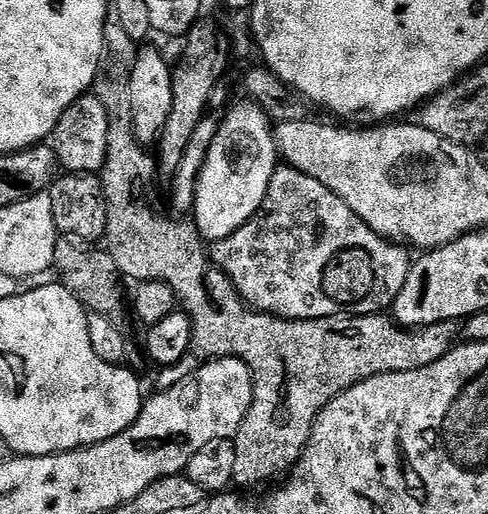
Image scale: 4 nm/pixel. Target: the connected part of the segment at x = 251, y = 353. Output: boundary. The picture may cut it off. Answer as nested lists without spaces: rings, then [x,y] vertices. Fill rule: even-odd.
[[[115,17],[106,22],[103,45],[105,48],[101,54],[101,64],[91,91],[99,97],[99,101],[103,101],[103,109],[107,109],[109,122],[107,161],[99,173],[103,197],[107,201],[104,250],[109,252],[126,280],[133,279],[132,281],[137,283],[163,281],[171,285],[171,289],[177,294],[178,304],[193,322],[191,353],[199,361],[224,357],[242,359],[249,366],[253,374],[253,404],[247,417],[243,417],[243,425],[239,425],[232,438],[235,445],[233,483],[241,487],[257,487],[268,479],[280,480],[288,476],[294,465],[301,460],[301,454],[309,444],[319,413],[332,399],[339,397],[339,393],[351,389],[355,384],[376,375],[388,371],[423,369],[439,361],[439,357],[452,351],[458,342],[458,324],[454,321],[443,321],[426,327],[406,329],[385,313],[350,313],[322,319],[280,319],[277,315],[267,315],[264,311],[250,307],[235,289],[231,277],[227,277],[227,273],[223,273],[223,269],[213,263],[210,248],[197,231],[196,222],[173,213],[164,215],[161,211],[153,211],[153,206],[157,203],[157,179],[159,180],[157,160],[150,152],[149,155],[145,152],[148,151],[146,144],[135,137],[131,121],[131,69],[135,69],[139,47],[131,37],[127,37],[126,30]]]

